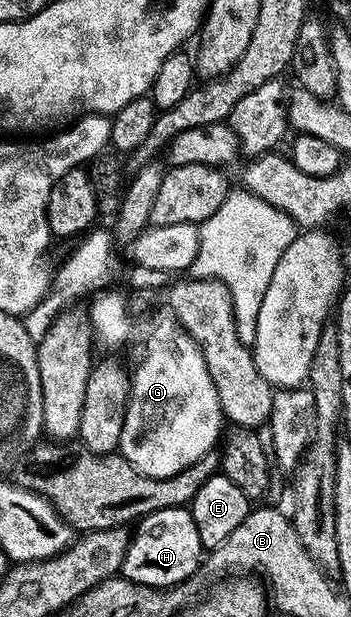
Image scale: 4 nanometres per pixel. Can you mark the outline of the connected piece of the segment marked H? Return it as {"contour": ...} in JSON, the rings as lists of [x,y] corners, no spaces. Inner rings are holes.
{"contour":[[[186,507],[160,509],[151,515],[144,515],[137,520],[134,529],[124,553],[121,578],[131,579],[140,585],[174,587],[187,582],[193,576],[190,574],[199,570],[204,559],[204,548],[200,533],[196,533],[196,521],[192,521]]]}

